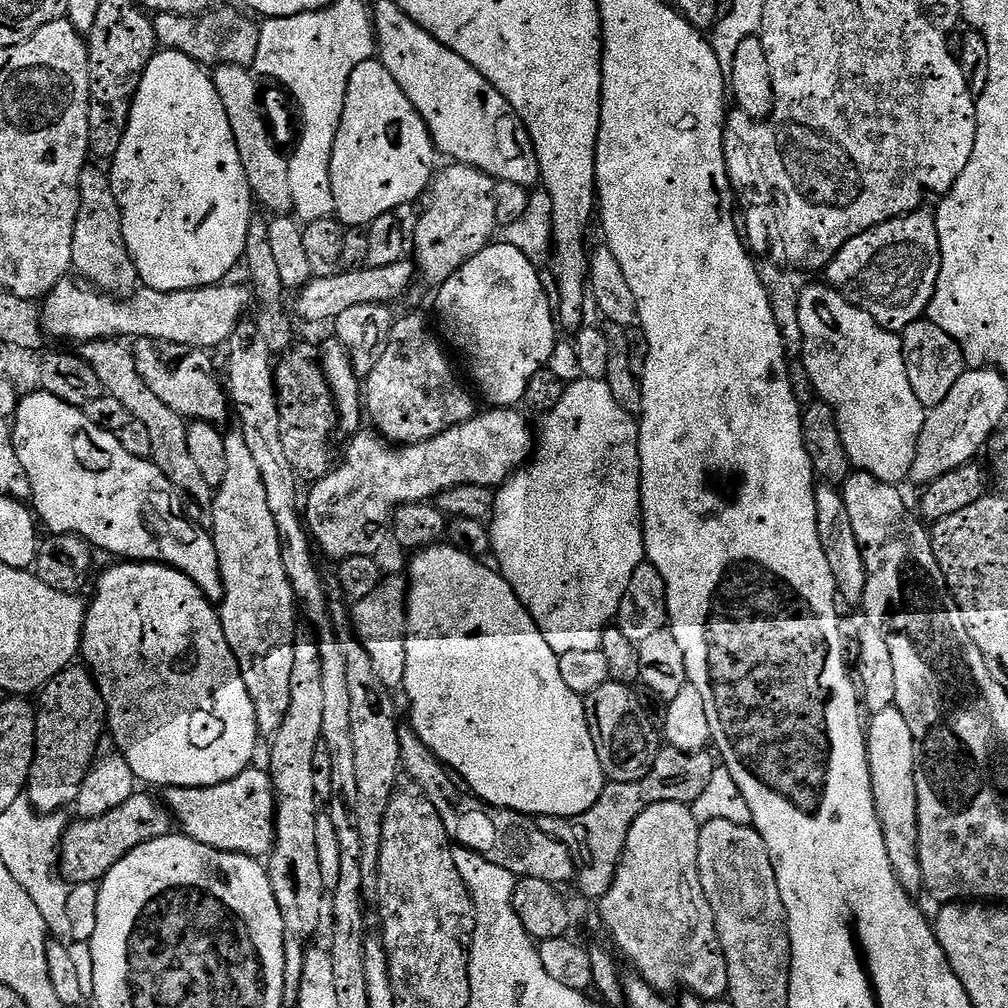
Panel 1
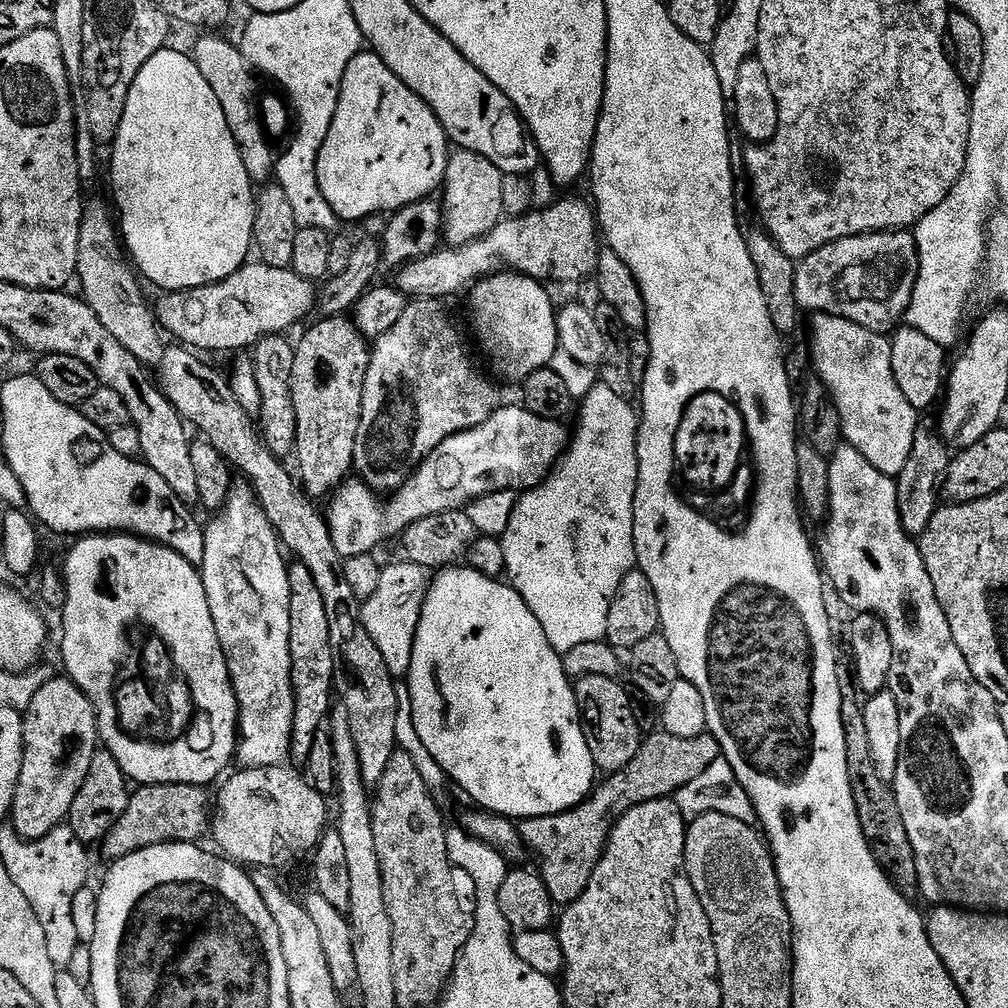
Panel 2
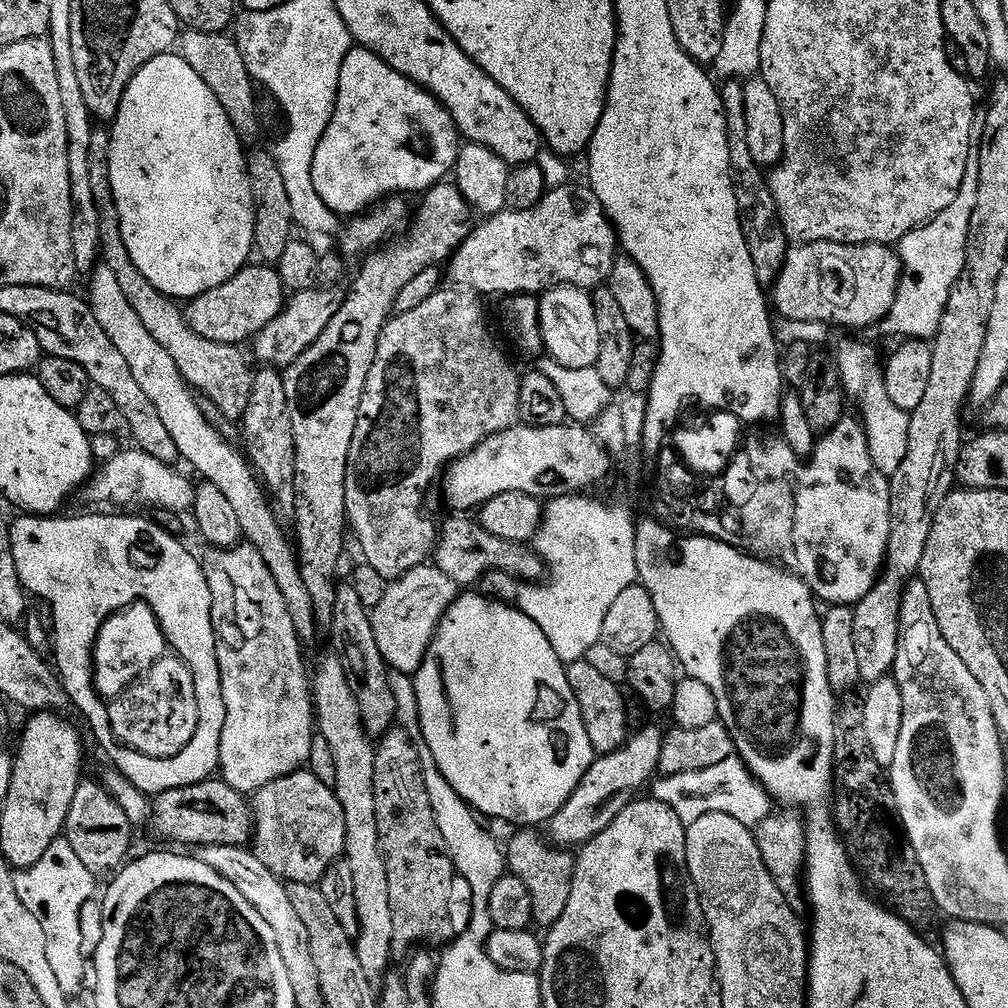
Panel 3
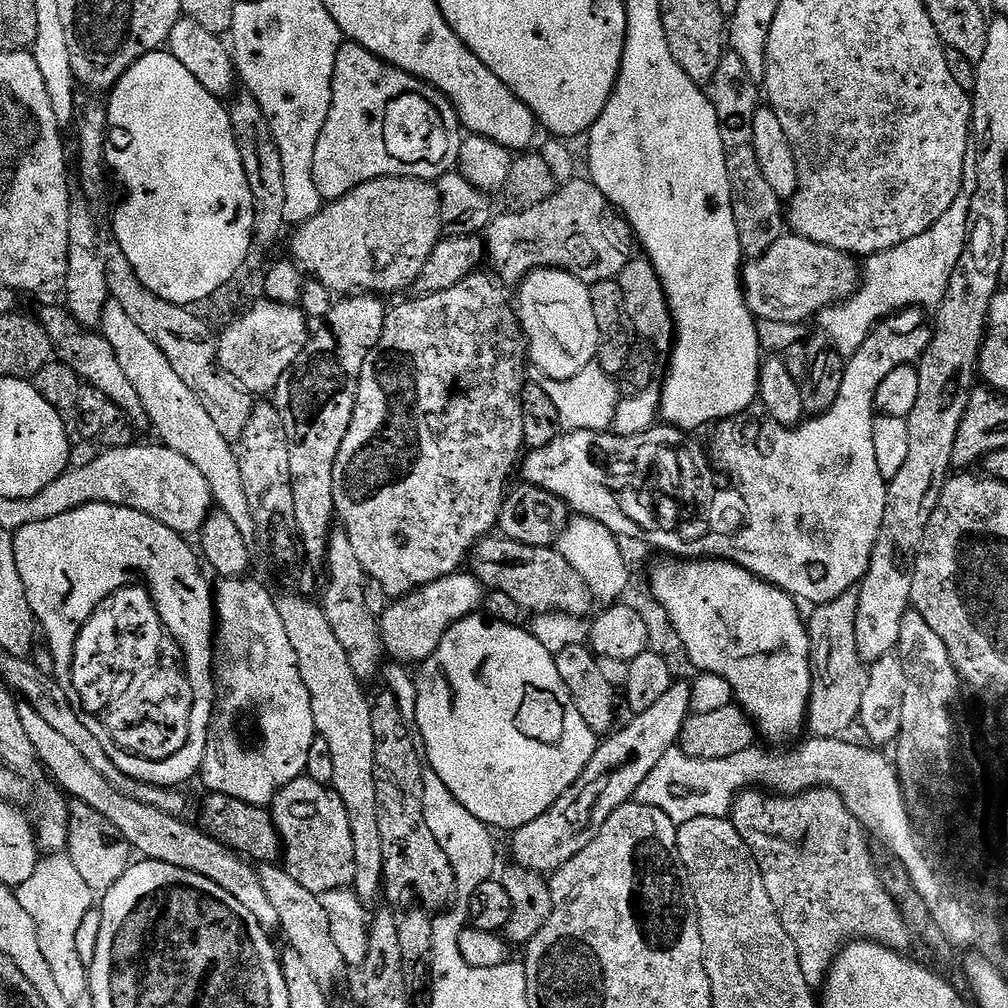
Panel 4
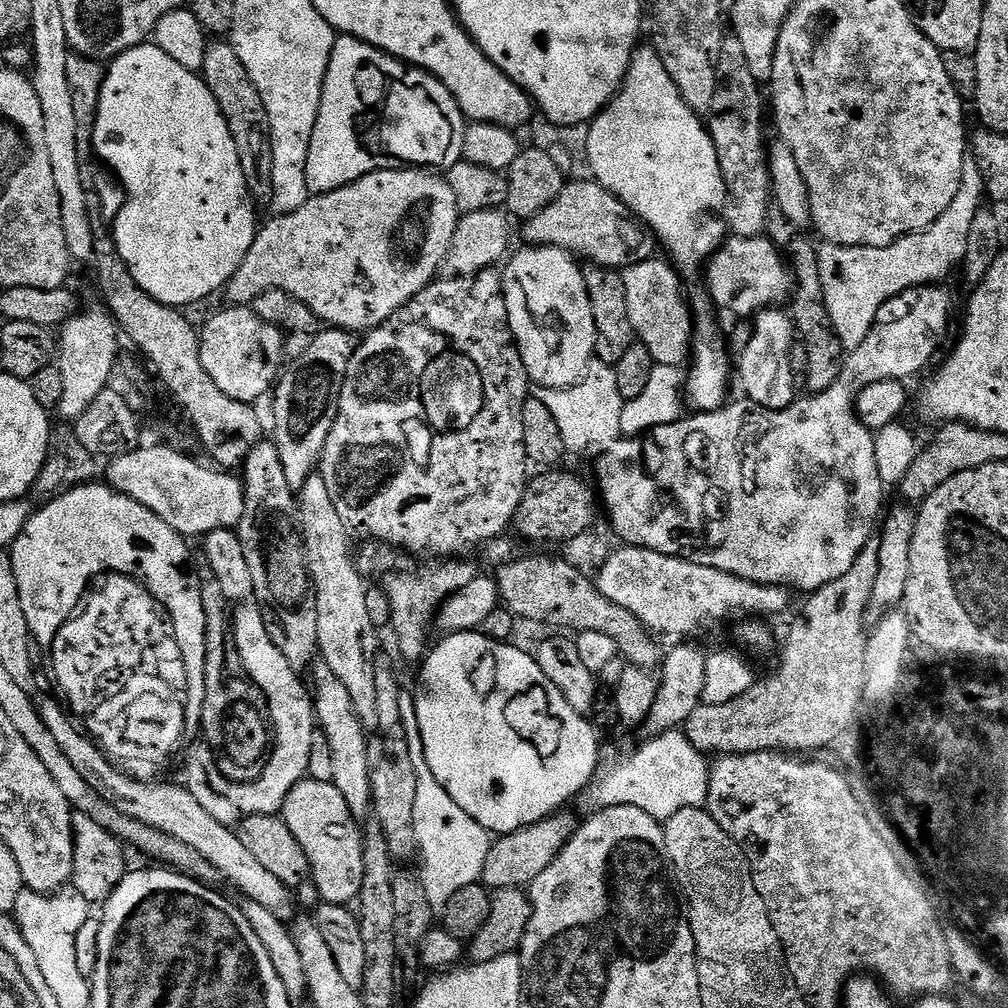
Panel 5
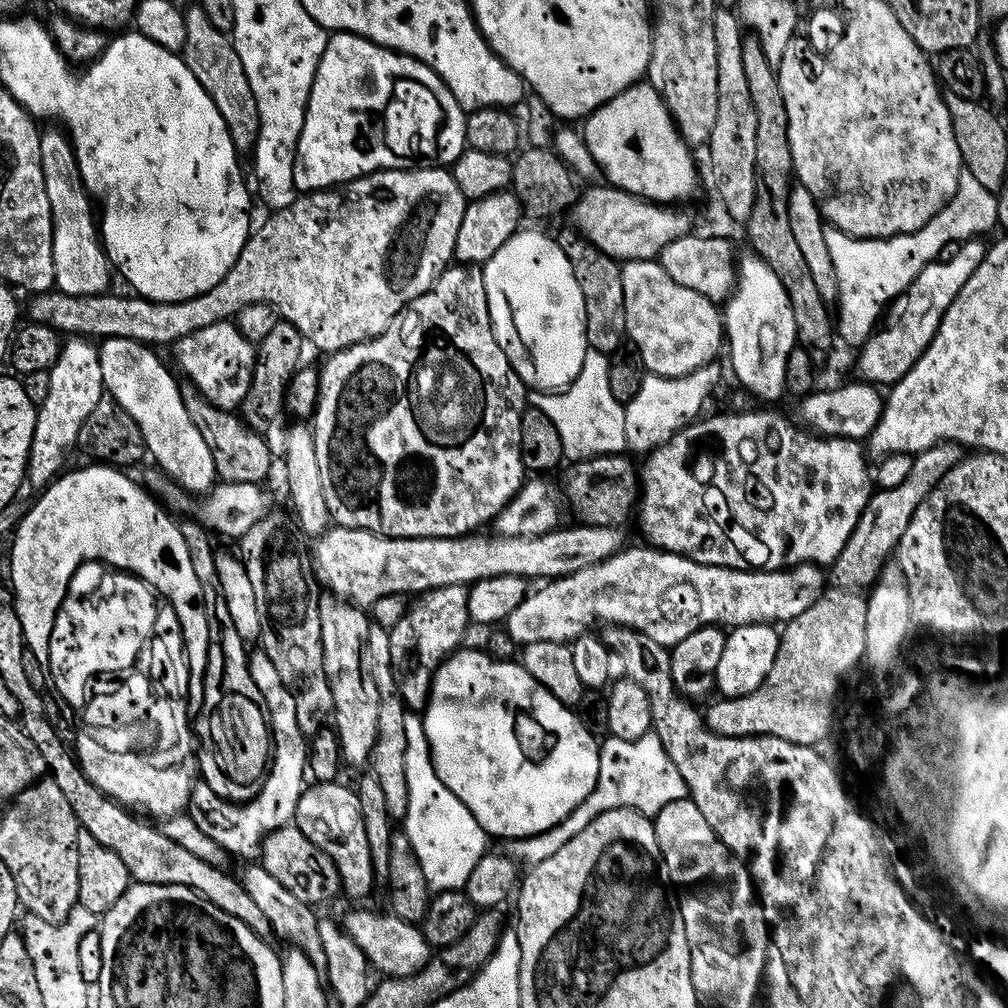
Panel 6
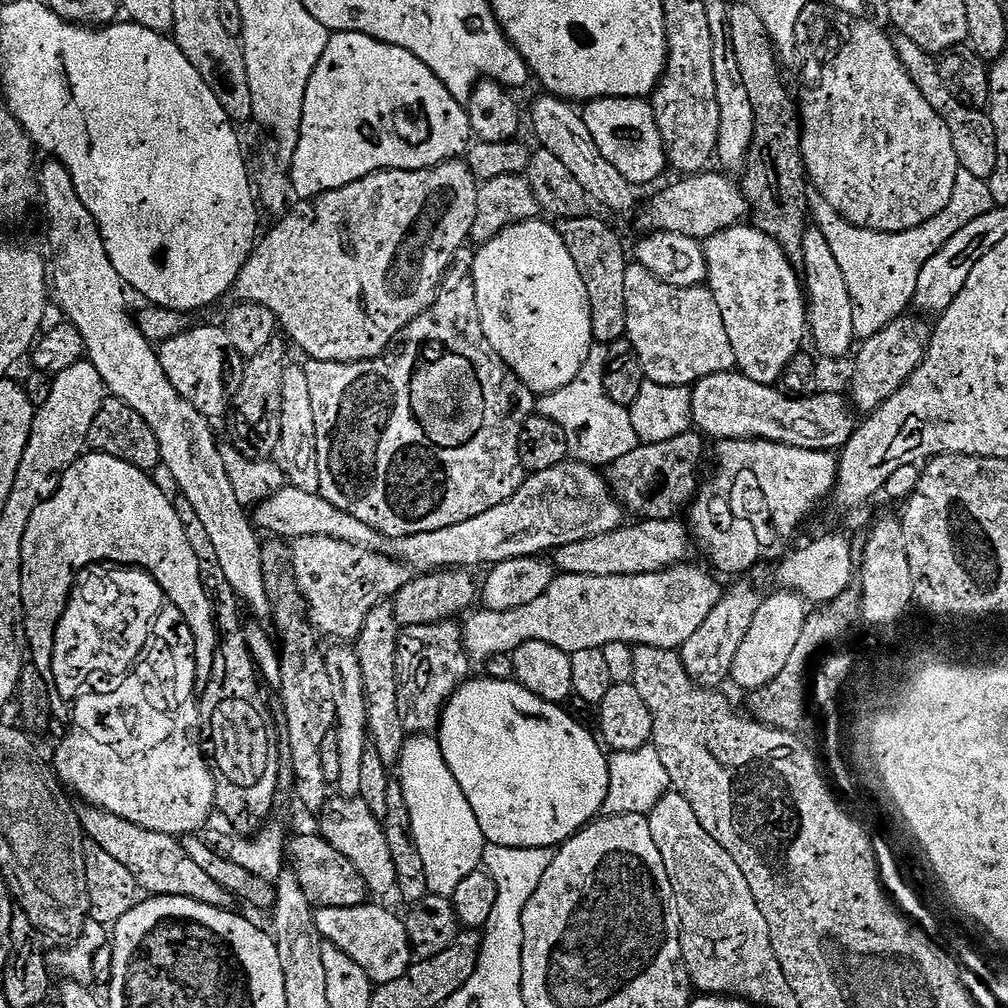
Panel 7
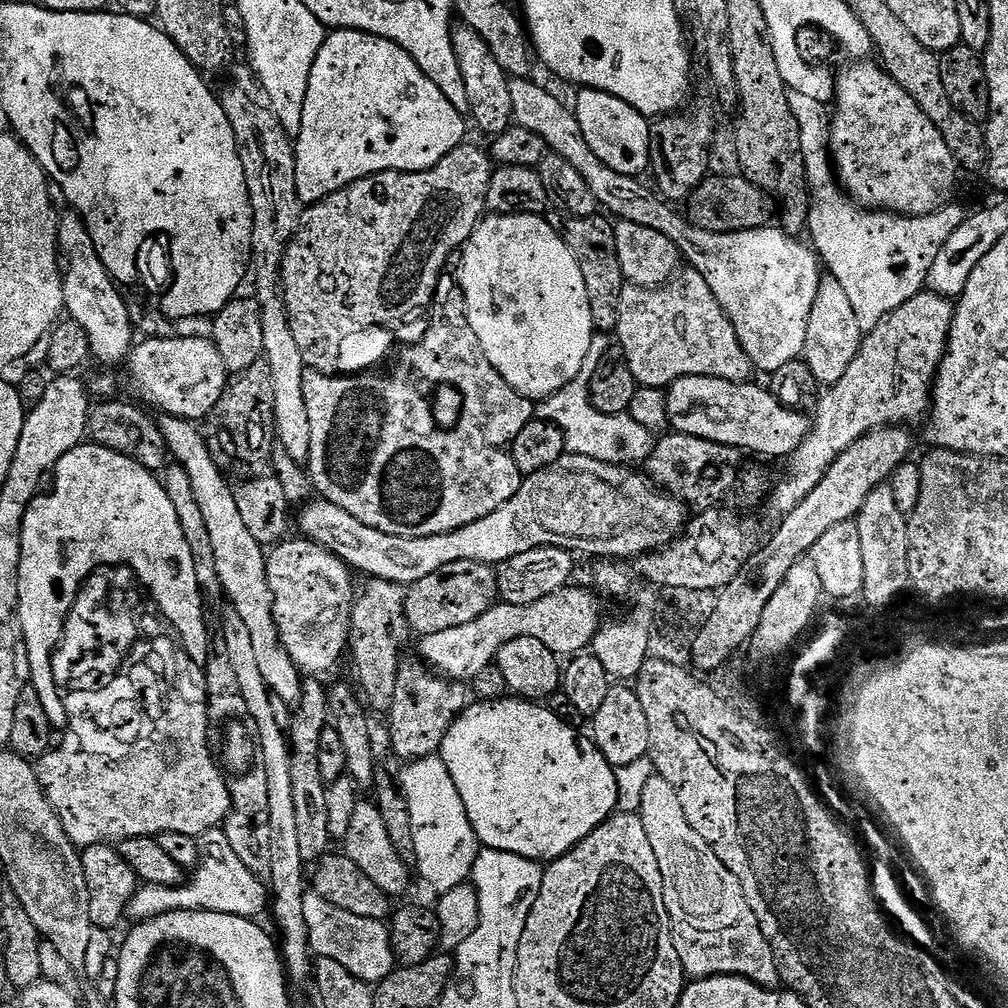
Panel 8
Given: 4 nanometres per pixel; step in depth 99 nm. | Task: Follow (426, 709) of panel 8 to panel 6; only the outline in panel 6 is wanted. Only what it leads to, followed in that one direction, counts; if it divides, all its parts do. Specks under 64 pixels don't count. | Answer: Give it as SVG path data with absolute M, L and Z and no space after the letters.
M467 587L439 588L423 593L417 604L390 630L390 662L394 666L396 691L405 709L420 714L428 707L432 696L432 683L445 660L461 647L464 635L470 629Z

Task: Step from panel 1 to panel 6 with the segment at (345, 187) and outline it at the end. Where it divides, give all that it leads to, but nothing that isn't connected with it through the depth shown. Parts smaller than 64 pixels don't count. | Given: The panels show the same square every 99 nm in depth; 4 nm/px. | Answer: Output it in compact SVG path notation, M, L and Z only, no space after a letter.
M338 32L329 39L310 90L306 122L294 162L294 186L297 193L311 194L339 188L385 170L451 166L465 152L467 144L468 116L434 70L365 37Z

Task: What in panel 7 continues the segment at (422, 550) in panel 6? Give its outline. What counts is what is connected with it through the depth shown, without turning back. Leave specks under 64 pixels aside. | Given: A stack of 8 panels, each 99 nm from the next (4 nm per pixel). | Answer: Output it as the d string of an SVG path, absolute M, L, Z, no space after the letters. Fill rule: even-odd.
M640 520L622 526L610 534L598 538L586 538L582 542L572 542L570 546L555 549L554 567L557 573L566 576L589 576L590 578L610 578L611 576L633 576L663 572L666 568L683 565L688 556L690 532L675 520ZM303 536L291 541L292 569L300 587L300 593L308 603L308 619L312 621L317 633L337 632L341 641L352 642L360 635L366 614L374 610L381 602L388 602L395 597L402 586L412 581L414 572L407 564L393 560L382 552L371 552L358 546L350 546L350 542L338 542L325 536Z

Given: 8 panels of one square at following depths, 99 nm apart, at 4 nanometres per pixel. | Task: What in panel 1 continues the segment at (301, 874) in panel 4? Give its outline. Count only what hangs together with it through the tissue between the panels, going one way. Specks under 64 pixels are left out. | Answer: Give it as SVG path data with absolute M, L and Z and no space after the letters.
M250 766L242 774L222 782L218 786L201 788L170 788L163 793L162 800L173 821L182 827L183 835L202 842L211 848L223 852L241 852L243 856L253 858L267 857L272 848L272 839L276 837L276 796L272 793L272 778L263 767Z

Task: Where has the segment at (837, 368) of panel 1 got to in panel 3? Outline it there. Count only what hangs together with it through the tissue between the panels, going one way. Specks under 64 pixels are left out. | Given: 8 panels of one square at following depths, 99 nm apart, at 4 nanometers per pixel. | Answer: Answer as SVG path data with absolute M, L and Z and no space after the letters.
M848 340L834 352L834 359L845 393L850 397L851 403L852 400L856 403L855 411L864 426L870 458L883 476L891 478L898 466L902 466L902 458L906 458L910 438L910 415L898 410L898 406L894 406L894 402L890 402L890 396L886 394L882 356L880 360L879 354L860 340Z

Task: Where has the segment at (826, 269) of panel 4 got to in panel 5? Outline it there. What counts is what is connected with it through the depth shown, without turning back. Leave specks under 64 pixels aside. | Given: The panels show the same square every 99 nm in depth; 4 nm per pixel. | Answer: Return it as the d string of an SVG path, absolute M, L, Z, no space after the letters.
M732 236L725 239L708 261L707 272L706 292L711 303L717 309L729 308L736 316L751 317L761 310L783 305L783 300L785 303L794 291L789 261L782 255L781 249L764 236Z

